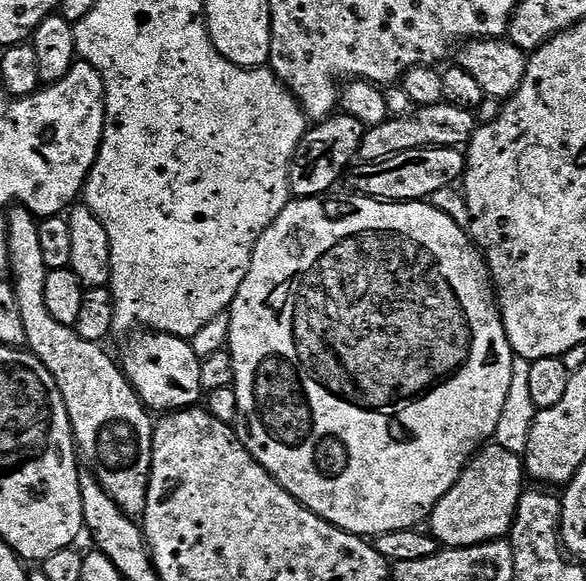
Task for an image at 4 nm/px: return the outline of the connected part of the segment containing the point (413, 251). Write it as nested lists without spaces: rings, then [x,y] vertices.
[[[353,194],[353,195],[350,195],[350,197],[351,197],[351,198],[350,198],[350,200],[329,200],[329,199],[326,199],[326,200],[324,200],[324,199],[321,199],[321,198],[318,198],[318,199],[316,199],[316,200],[298,200],[298,199],[296,199],[296,198],[293,198],[293,199],[290,199],[290,201],[289,201],[289,205],[288,205],[288,206],[286,206],[286,207],[285,207],[285,208],[284,208],[284,210],[282,210],[282,211],[281,211],[281,213],[280,213],[280,214],[279,214],[279,218],[275,218],[275,222],[271,222],[271,226],[267,226],[267,230],[266,230],[266,231],[265,231],[265,233],[263,233],[263,235],[261,235],[261,237],[259,237],[259,239],[257,239],[257,245],[256,245],[256,246],[255,246],[255,250],[254,250],[254,251],[253,251],[253,257],[252,257],[252,258],[251,258],[251,266],[250,266],[250,267],[249,267],[249,269],[248,269],[248,270],[247,270],[247,274],[246,274],[246,275],[245,275],[245,277],[244,277],[244,278],[243,278],[243,282],[242,282],[242,283],[241,283],[241,285],[240,285],[240,286],[239,286],[239,290],[238,290],[238,291],[237,291],[237,293],[236,293],[236,294],[235,294],[235,298],[234,298],[234,299],[233,299],[233,303],[232,303],[232,304],[230,304],[230,305],[229,305],[229,307],[228,307],[228,309],[227,309],[227,313],[228,313],[228,316],[229,316],[229,320],[230,320],[230,332],[229,332],[229,341],[228,341],[228,345],[227,345],[227,351],[229,351],[229,353],[231,353],[231,355],[232,355],[232,356],[233,356],[233,361],[234,361],[234,362],[235,362],[235,378],[234,378],[234,379],[233,379],[233,388],[234,388],[234,389],[235,389],[235,393],[236,393],[236,392],[237,392],[237,408],[238,408],[238,410],[239,410],[239,411],[241,411],[241,412],[242,412],[242,414],[243,414],[243,415],[245,415],[245,428],[246,428],[246,430],[247,430],[247,431],[249,431],[249,436],[248,436],[248,435],[247,435],[247,447],[248,447],[248,450],[249,450],[249,452],[250,452],[250,453],[251,453],[251,454],[252,454],[252,455],[253,455],[253,457],[254,457],[254,458],[256,458],[256,459],[257,459],[257,460],[258,460],[258,462],[260,462],[260,463],[261,463],[261,464],[262,464],[262,465],[263,465],[263,467],[265,467],[265,468],[266,468],[266,469],[267,469],[267,470],[268,470],[268,472],[269,472],[269,473],[271,473],[271,474],[272,474],[272,475],[273,475],[273,477],[274,477],[274,478],[275,478],[275,482],[279,482],[279,486],[283,486],[283,490],[287,490],[287,494],[291,494],[291,495],[292,495],[292,496],[293,496],[293,497],[294,497],[294,498],[296,498],[296,499],[297,499],[297,501],[299,501],[299,502],[300,502],[300,504],[302,504],[302,506],[303,506],[303,507],[304,507],[304,508],[309,508],[309,509],[311,509],[311,510],[312,510],[312,512],[314,512],[314,514],[316,514],[316,516],[318,516],[318,517],[319,517],[319,518],[323,518],[323,519],[324,519],[324,520],[326,520],[326,521],[327,521],[327,522],[331,522],[331,523],[332,523],[332,524],[333,524],[333,525],[335,525],[335,526],[336,526],[336,528],[342,528],[342,529],[343,529],[343,530],[344,530],[344,532],[350,532],[350,533],[351,533],[351,534],[355,534],[355,535],[356,535],[356,536],[363,536],[363,537],[366,537],[366,538],[376,538],[376,537],[379,537],[379,536],[382,536],[382,535],[383,535],[383,534],[387,534],[387,533],[388,533],[388,532],[398,532],[398,531],[399,531],[399,530],[407,530],[407,529],[408,529],[408,528],[412,528],[412,529],[416,529],[416,528],[417,528],[417,527],[418,527],[418,525],[420,525],[420,524],[417,524],[417,523],[419,523],[419,522],[420,522],[420,520],[421,520],[421,519],[422,519],[422,521],[424,521],[424,520],[425,520],[425,519],[426,519],[426,517],[428,517],[428,516],[429,516],[429,515],[430,515],[430,512],[431,512],[431,511],[432,511],[432,509],[433,509],[433,507],[434,507],[434,506],[436,506],[436,504],[437,504],[437,503],[438,503],[438,502],[440,502],[440,499],[441,499],[441,498],[443,498],[443,496],[444,496],[444,495],[445,495],[445,494],[447,494],[447,492],[448,492],[448,491],[449,491],[449,490],[451,490],[451,488],[452,488],[452,487],[453,487],[453,486],[455,486],[455,484],[456,484],[456,482],[457,482],[457,479],[458,479],[458,478],[459,478],[459,477],[460,477],[460,474],[461,474],[461,472],[462,472],[462,471],[464,471],[464,469],[465,469],[465,466],[466,466],[466,464],[468,464],[468,463],[469,463],[469,461],[470,461],[470,460],[472,460],[472,459],[473,459],[473,457],[474,457],[474,455],[475,455],[475,453],[476,453],[476,452],[477,452],[477,451],[478,451],[478,449],[480,449],[480,448],[481,448],[481,447],[482,447],[482,445],[484,445],[484,444],[485,444],[485,443],[486,443],[486,442],[489,442],[489,441],[492,441],[492,440],[493,440],[493,439],[494,439],[494,437],[496,437],[496,434],[497,434],[497,427],[498,427],[498,426],[499,426],[499,414],[503,414],[503,402],[507,402],[507,390],[511,390],[511,374],[512,374],[512,373],[513,373],[513,361],[514,361],[514,359],[515,359],[515,353],[514,353],[514,350],[513,350],[513,347],[511,347],[511,345],[509,345],[509,339],[508,339],[508,338],[507,338],[507,334],[506,334],[506,333],[505,333],[505,327],[504,327],[504,326],[503,326],[503,322],[502,322],[502,321],[501,321],[501,309],[500,309],[500,308],[498,308],[498,307],[497,307],[497,297],[496,297],[496,295],[495,295],[495,289],[494,289],[494,287],[493,287],[493,282],[492,282],[492,279],[491,279],[491,277],[490,277],[490,275],[489,275],[489,268],[488,268],[488,266],[487,266],[487,265],[486,265],[486,264],[485,264],[485,257],[484,257],[484,256],[482,256],[482,255],[481,255],[481,249],[480,249],[480,248],[478,248],[478,247],[477,247],[477,245],[476,245],[476,244],[474,244],[474,243],[473,243],[473,241],[472,241],[472,239],[471,239],[471,237],[470,237],[470,235],[469,235],[469,233],[468,233],[468,231],[466,231],[466,229],[465,229],[465,228],[464,228],[464,227],[462,227],[462,225],[459,225],[459,224],[456,224],[456,223],[455,223],[455,222],[454,222],[454,220],[453,220],[453,219],[451,219],[451,218],[450,218],[450,217],[449,217],[449,216],[448,216],[448,215],[447,215],[447,214],[443,214],[443,213],[442,213],[442,212],[441,212],[441,211],[440,211],[440,210],[438,210],[438,209],[437,209],[437,208],[435,208],[435,207],[433,207],[433,205],[432,205],[432,203],[429,203],[429,202],[386,202],[386,201],[384,201],[384,200],[373,200],[373,199],[372,199],[372,198],[370,198],[370,196],[359,196],[359,195],[356,195],[356,194]]]

